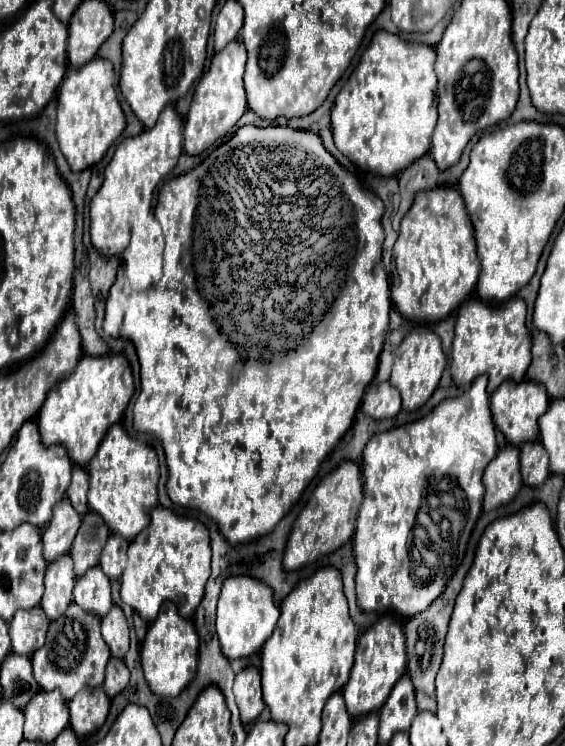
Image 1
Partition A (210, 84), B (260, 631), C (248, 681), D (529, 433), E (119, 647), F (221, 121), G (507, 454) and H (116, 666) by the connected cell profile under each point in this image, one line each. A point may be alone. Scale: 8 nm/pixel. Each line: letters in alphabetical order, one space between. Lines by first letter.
A F
B
C
D
E
G
H

